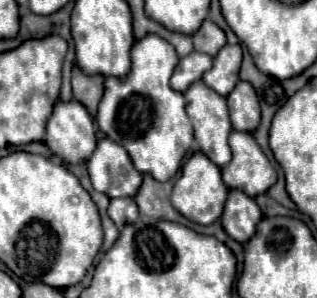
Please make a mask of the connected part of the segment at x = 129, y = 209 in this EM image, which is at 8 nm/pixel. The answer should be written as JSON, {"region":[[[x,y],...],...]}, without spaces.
{"region":[[[111,198],[109,204],[109,218],[115,222],[117,228],[123,228],[125,224],[131,224],[137,220],[137,204],[133,198]]]}

